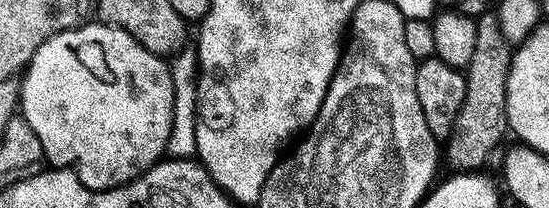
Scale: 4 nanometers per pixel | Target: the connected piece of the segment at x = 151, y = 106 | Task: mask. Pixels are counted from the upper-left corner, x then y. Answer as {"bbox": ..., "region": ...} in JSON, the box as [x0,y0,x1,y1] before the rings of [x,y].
{"bbox":[19,24,173,190],"region":[[[112,24],[89,25],[52,34],[33,53],[25,79],[19,82],[19,98],[29,105],[23,116],[39,136],[42,155],[53,158],[54,167],[72,170],[92,190],[112,190],[162,161],[173,127],[173,72],[164,57],[143,48],[125,30]]]}

